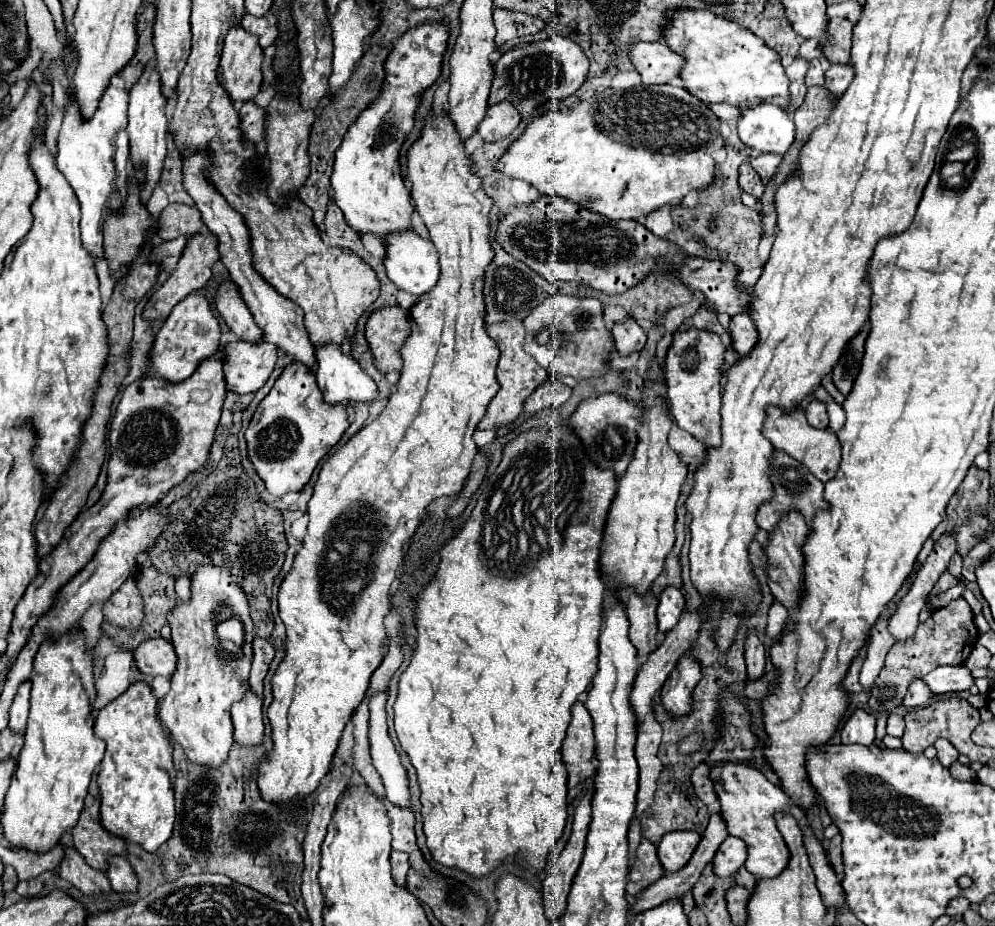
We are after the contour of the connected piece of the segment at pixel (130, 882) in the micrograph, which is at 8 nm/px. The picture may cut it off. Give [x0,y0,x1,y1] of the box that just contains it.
[108,857,138,895]

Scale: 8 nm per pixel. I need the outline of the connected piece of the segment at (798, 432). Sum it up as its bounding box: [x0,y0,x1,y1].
[764,407,840,483]

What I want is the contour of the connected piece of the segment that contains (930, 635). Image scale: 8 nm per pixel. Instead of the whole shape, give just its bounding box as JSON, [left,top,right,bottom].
[868,599,978,713]

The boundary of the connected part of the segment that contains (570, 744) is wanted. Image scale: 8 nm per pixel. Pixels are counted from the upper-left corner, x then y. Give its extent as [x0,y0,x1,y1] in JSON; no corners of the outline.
[562,701,596,787]

